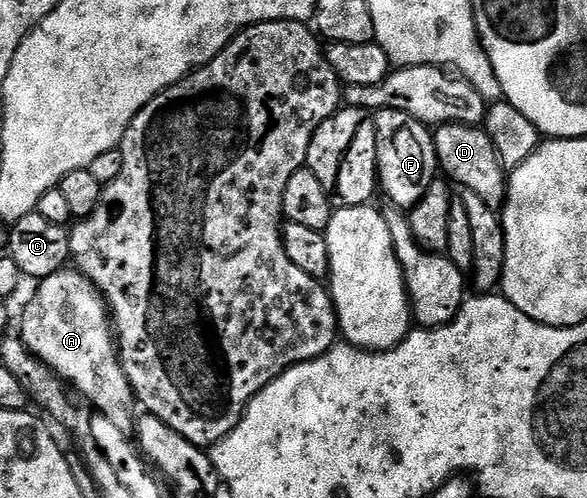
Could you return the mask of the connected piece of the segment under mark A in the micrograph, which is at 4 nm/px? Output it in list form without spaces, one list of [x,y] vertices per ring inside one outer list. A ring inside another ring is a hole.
[[[75,268],[59,270],[37,286],[40,287],[29,300],[18,331],[25,348],[48,365],[95,413],[104,414],[118,428],[131,431],[138,403],[120,363],[114,322],[104,295]]]

